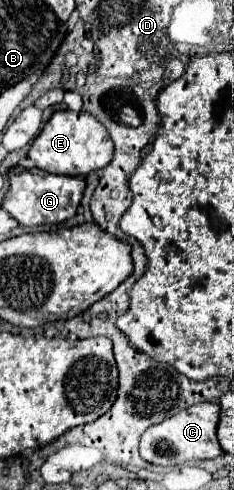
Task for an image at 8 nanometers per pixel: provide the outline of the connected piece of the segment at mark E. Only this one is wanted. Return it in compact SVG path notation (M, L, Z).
M57 111L51 115L51 119L45 123L41 133L35 137L35 141L29 147L29 159L47 173L59 173L59 175L73 175L73 177L85 177L91 171L99 171L107 167L113 159L113 141L105 127L91 117L89 113L75 113L75 111Z

